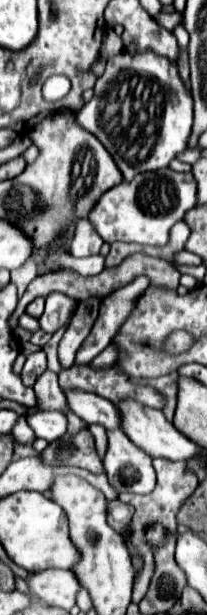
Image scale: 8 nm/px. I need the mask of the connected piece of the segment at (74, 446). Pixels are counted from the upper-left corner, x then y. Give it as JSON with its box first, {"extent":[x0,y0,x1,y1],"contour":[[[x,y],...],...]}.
{"extent":[41,428,103,474],"contour":[[[87,428],[77,434],[65,434],[61,440],[49,442],[49,446],[41,452],[41,462],[45,466],[77,466],[85,468],[93,474],[103,472],[103,464],[95,452],[93,436]]]}

